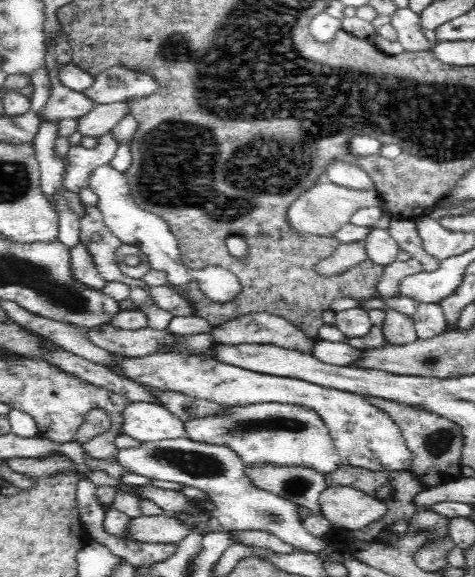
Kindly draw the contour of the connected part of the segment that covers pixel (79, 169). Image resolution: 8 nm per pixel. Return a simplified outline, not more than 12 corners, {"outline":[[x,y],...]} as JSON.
{"outline":[[112,132],[91,149],[73,145],[66,155],[65,187],[80,191],[118,149]]}

